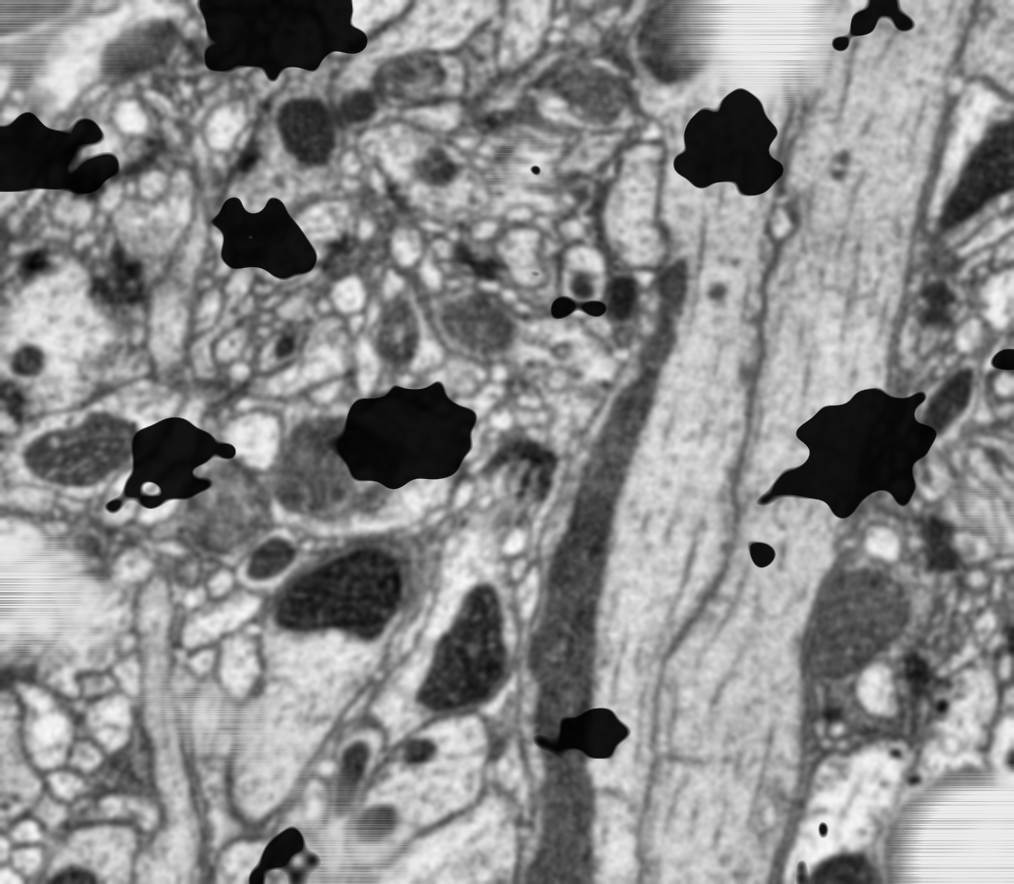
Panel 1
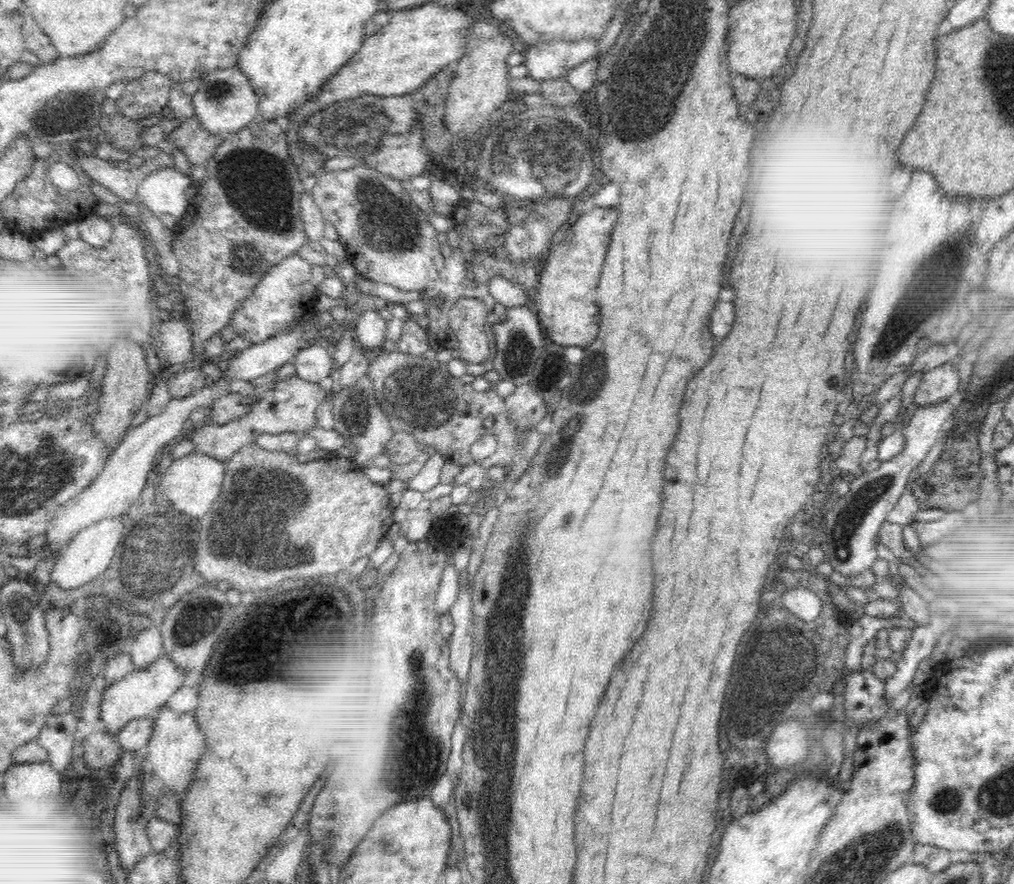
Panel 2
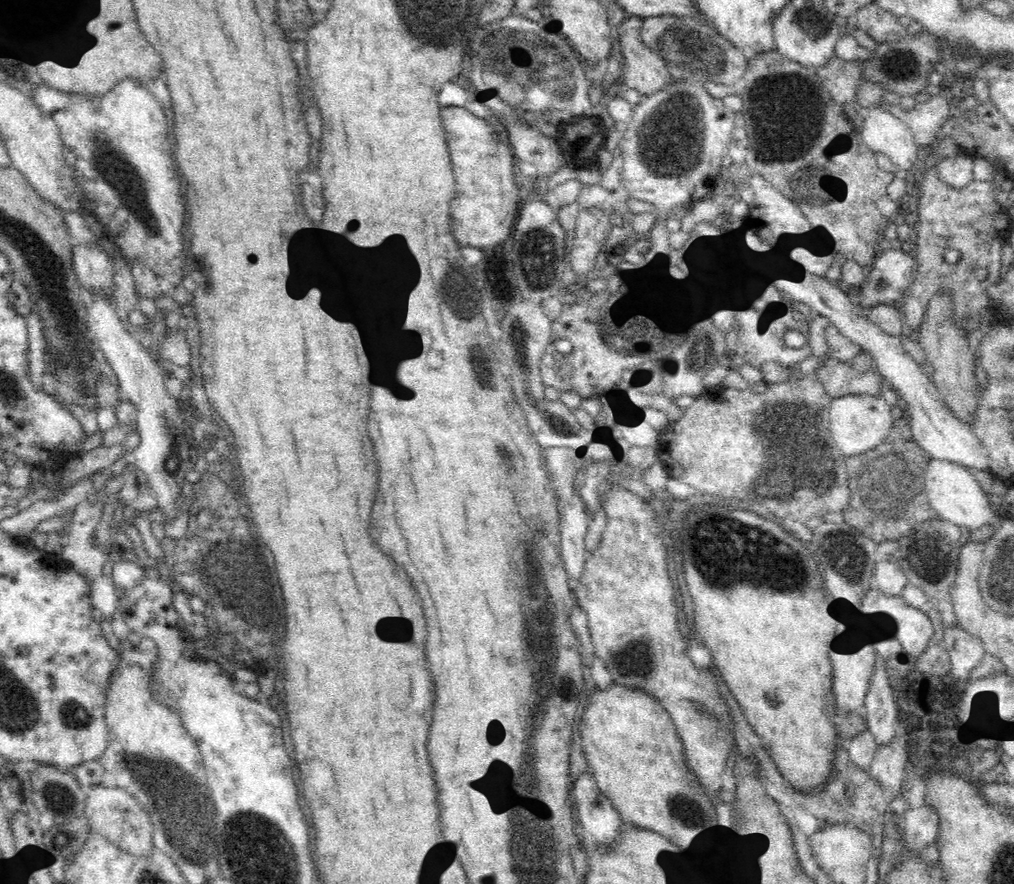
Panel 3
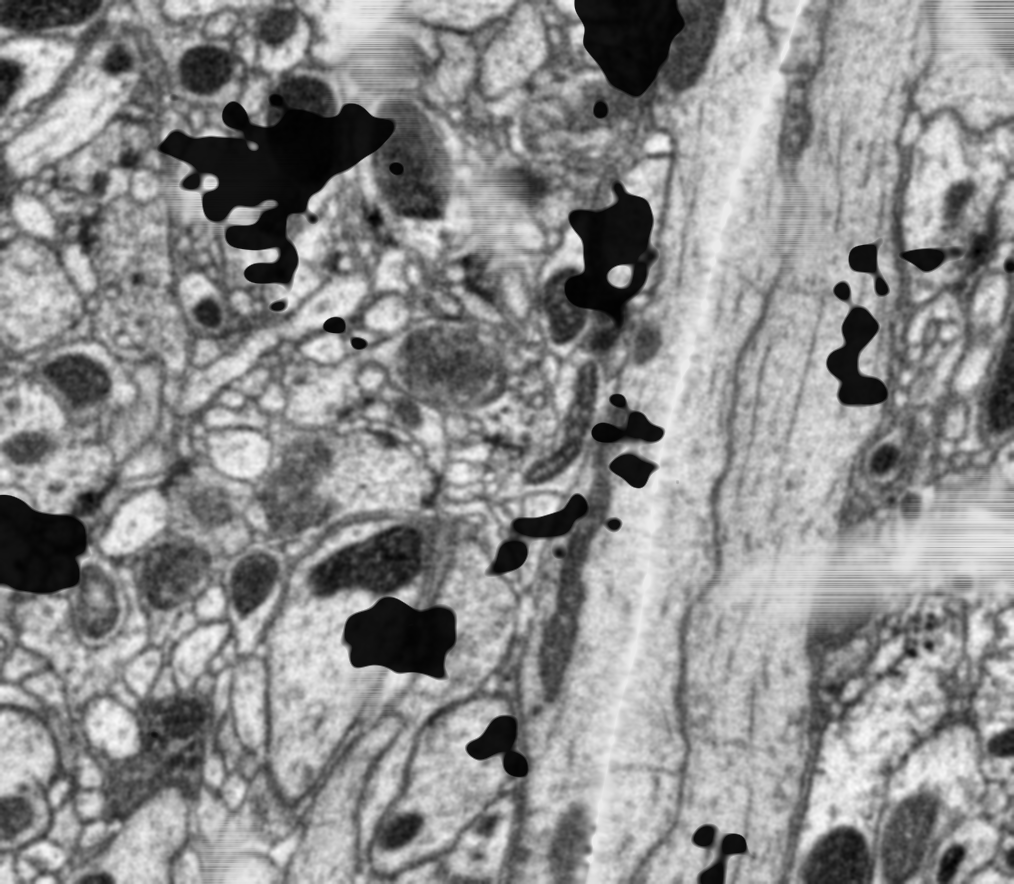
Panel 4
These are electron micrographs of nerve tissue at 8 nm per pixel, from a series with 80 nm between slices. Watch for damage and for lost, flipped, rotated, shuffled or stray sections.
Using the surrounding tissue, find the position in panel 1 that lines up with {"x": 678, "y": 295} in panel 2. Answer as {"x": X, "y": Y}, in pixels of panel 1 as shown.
{"x": 739, "y": 207}

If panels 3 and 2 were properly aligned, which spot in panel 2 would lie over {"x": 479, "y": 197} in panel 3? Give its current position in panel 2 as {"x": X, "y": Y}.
{"x": 574, "y": 300}

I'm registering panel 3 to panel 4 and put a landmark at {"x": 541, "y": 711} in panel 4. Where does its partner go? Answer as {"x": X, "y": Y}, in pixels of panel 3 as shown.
{"x": 560, "y": 693}

